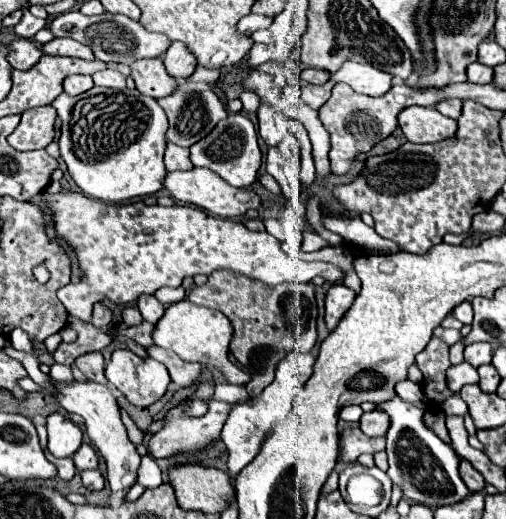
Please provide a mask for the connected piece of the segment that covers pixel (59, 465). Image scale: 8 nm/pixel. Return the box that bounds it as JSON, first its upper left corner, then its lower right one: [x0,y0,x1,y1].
[46,450,76,480]

